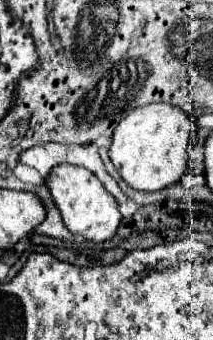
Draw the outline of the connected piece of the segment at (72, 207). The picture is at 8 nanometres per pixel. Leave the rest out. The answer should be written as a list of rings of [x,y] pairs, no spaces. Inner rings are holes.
[[[63,163],[51,171],[47,187],[63,215],[65,225],[71,229],[73,235],[83,235],[85,239],[93,239],[93,241],[107,241],[117,233],[117,229],[123,221],[123,217],[119,213],[119,205],[115,203],[113,195],[103,187],[103,183],[89,169]]]

